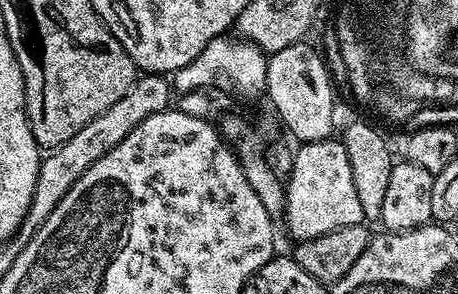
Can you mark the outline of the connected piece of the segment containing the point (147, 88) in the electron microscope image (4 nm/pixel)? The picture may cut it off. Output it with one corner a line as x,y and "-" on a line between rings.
143,75
131,86
128,94
124,94
124,98
120,98
120,102
116,102
116,106
112,106
107,112
101,112
99,116
92,118
92,122
88,122
88,126
84,126
84,130
80,130
80,134
68,138
68,142
53,149
47,155
50,157
47,160
45,157
38,165
36,190
30,203
29,215
35,216
35,221
41,222
46,219
48,214
52,214
52,210
56,210
60,198
64,198
64,194
68,194
68,190
72,190
72,186
81,178
84,170
88,170
88,166
92,166
100,157
108,154
108,150
112,150
117,144
124,142
124,138
128,138
128,134
132,134
132,130
136,130
136,126
140,126
140,122
144,122
144,118
152,118
152,114
165,112
171,107
170,94
172,95
172,84
165,75

